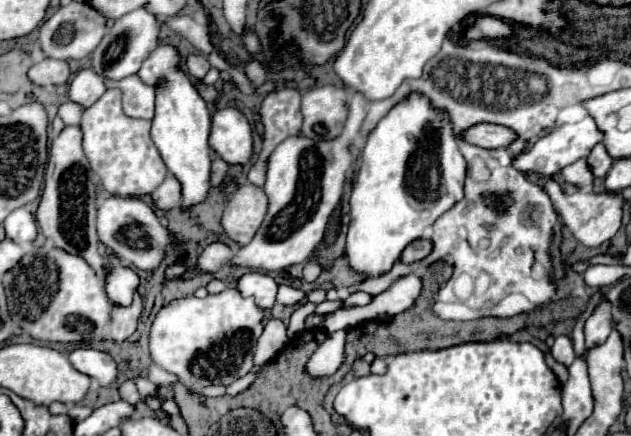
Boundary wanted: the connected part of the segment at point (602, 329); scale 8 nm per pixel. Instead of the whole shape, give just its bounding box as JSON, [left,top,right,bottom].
[585,299,613,349]

